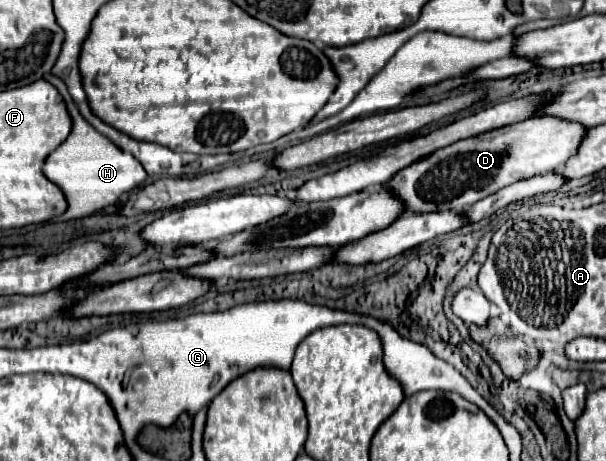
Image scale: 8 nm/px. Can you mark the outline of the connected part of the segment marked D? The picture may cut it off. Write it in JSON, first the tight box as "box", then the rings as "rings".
{"box":[387,118,583,212],"rings":[[[555,118],[523,120],[445,146],[435,154],[429,154],[427,158],[421,158],[419,162],[399,170],[399,174],[395,174],[387,186],[391,186],[389,190],[409,212],[463,210],[517,180],[561,168],[563,162],[575,154],[583,134],[583,126]]]}

